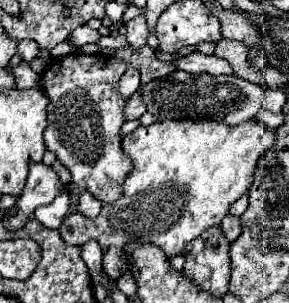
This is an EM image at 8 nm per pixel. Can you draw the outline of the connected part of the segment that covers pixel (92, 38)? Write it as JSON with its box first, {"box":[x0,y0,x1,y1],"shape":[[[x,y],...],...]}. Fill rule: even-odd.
{"box":[68,26,102,46],"shape":[[[78,26],[78,28],[70,34],[68,42],[76,44],[76,46],[84,46],[84,44],[90,44],[90,42],[98,42],[100,38],[102,38],[102,36],[100,36],[98,30],[92,30],[92,28],[88,28],[88,26]]]}

